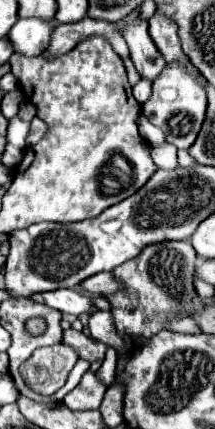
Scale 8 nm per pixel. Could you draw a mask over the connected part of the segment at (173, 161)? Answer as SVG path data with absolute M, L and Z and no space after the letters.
M165 144L165 146L155 146L151 148L151 156L155 160L155 164L163 170L173 170L177 168L177 148L171 146L171 144Z

